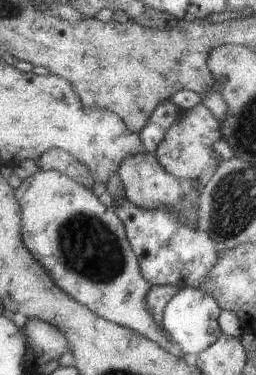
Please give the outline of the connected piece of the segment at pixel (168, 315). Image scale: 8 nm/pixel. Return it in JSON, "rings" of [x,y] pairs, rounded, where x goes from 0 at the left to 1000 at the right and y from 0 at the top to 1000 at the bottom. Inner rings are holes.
{"rings":[[[711,763],[672,795],[637,816],[633,875],[668,901],[711,941],[781,944],[805,933],[855,899],[852,845],[867,824],[840,805],[836,795],[809,789],[793,773]]]}

